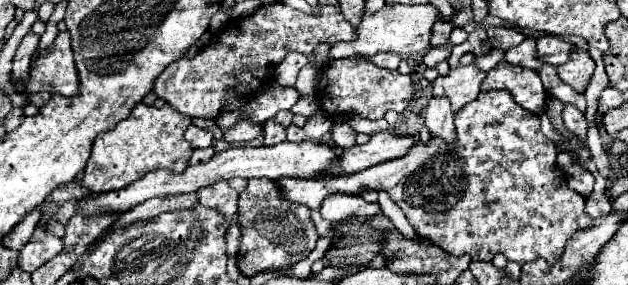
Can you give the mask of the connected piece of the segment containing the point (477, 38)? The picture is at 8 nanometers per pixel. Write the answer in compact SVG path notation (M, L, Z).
M478 28L475 33L469 35L467 42L453 46L451 56L448 60L450 69L455 69L459 65L459 59L461 56L467 52L473 52L475 56L488 54L492 46L487 39L486 30Z

